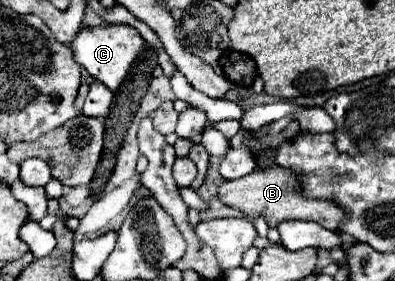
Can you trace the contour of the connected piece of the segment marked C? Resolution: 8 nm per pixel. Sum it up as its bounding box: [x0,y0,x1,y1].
[67,24,145,92]

